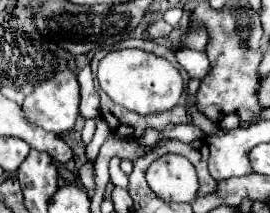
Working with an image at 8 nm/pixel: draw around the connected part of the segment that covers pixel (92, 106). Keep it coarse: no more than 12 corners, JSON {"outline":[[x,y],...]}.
{"outline":[[91,68],[79,72],[81,108],[79,114],[97,118],[99,94],[93,84]]}

